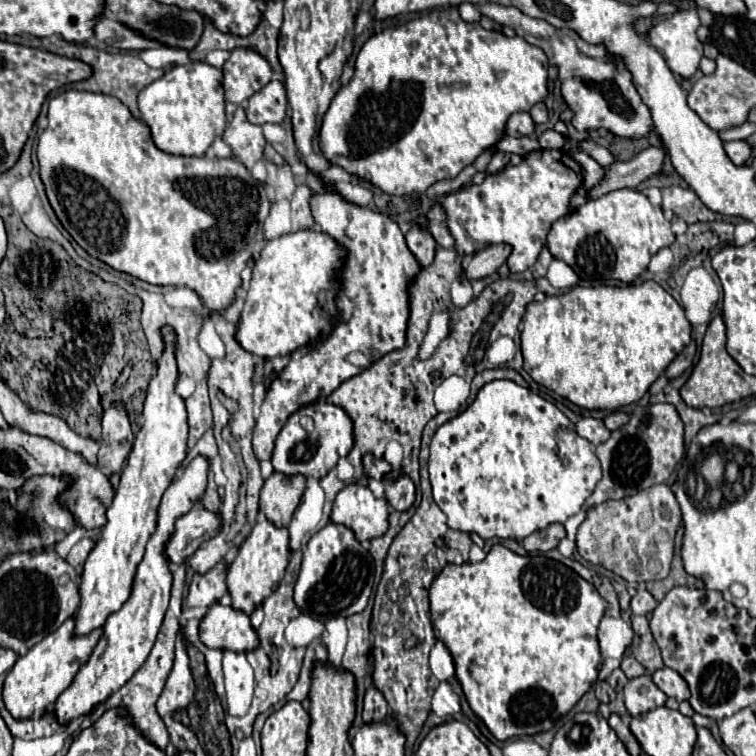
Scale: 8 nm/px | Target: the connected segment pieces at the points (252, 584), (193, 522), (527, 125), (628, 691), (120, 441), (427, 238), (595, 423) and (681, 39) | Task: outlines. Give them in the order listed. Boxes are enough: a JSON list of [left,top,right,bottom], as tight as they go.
[[225,513,291,615],[165,503,223,563],[507,113,535,137],[623,673,667,717],[99,401,135,477],[405,227,437,267],[577,417,611,445],[649,3,703,79]]

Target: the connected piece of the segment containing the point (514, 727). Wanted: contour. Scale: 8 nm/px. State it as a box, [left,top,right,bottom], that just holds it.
[429,545,607,741]

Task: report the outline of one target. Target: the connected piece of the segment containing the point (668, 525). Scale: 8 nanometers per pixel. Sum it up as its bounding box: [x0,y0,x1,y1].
[577,485,681,581]

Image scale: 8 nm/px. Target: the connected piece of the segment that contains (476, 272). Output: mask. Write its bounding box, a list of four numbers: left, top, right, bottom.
[465,245,511,279]

